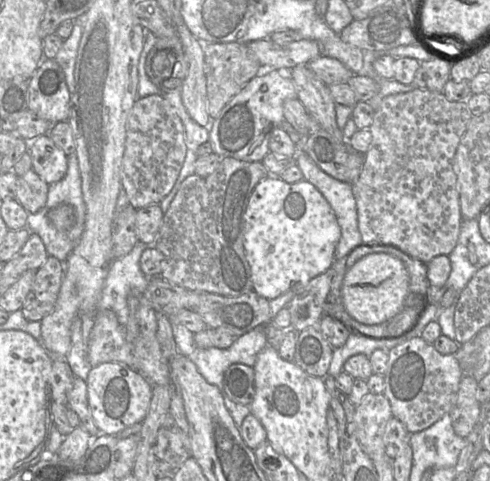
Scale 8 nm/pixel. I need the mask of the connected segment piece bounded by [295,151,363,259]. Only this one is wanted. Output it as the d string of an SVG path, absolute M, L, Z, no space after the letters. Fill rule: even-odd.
M303 151L297 152L295 161L303 178L321 192L335 212L341 228L335 259L348 257L355 247L363 243L352 185L328 175Z

